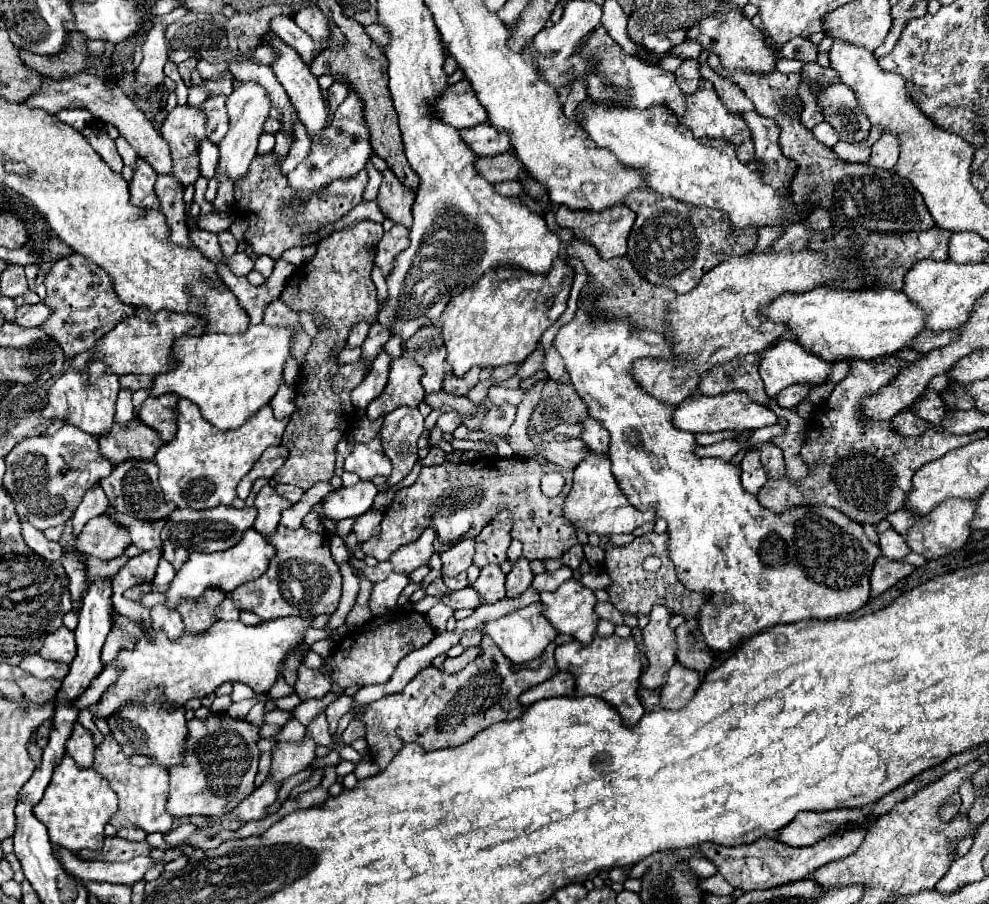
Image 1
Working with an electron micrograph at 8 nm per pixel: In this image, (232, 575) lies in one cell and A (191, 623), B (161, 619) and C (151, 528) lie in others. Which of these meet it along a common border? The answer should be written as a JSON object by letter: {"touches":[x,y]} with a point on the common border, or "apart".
{"A":{"touches":[201,596]},"B":{"touches":[167,608]},"C":"apart"}

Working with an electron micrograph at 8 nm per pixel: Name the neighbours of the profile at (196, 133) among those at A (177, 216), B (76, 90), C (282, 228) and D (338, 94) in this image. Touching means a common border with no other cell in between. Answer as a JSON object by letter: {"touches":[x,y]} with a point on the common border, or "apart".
{"A":{"touches":[177,180]},"B":{"touches":[169,149]},"C":"apart","D":"apart"}

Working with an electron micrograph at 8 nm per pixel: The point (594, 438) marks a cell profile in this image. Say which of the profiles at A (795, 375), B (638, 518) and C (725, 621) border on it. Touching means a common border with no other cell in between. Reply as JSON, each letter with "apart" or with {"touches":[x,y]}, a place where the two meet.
{"A":"apart","B":{"touches":[599,453]},"C":{"touches":[604,428]}}

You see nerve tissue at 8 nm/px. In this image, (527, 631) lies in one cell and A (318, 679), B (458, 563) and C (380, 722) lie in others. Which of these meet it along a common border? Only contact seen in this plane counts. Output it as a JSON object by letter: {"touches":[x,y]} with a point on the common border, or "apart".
{"A":"apart","B":"apart","C":{"touches":[499,649]}}

